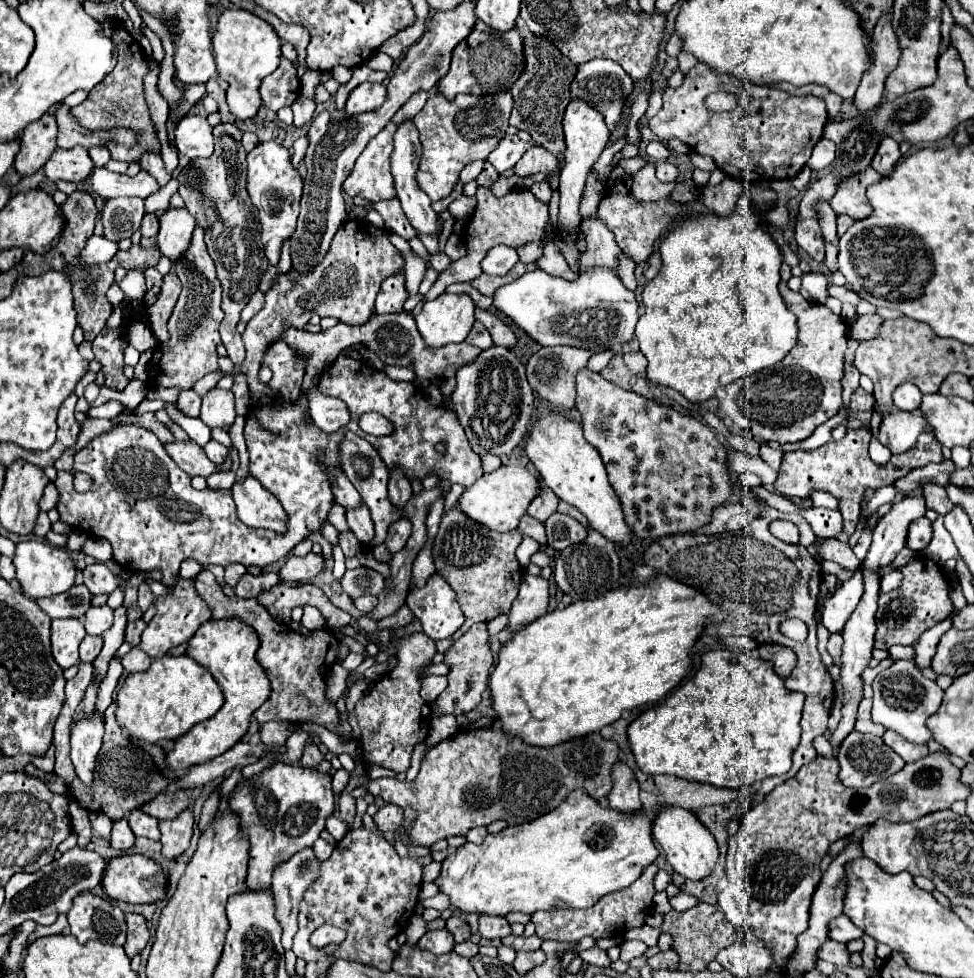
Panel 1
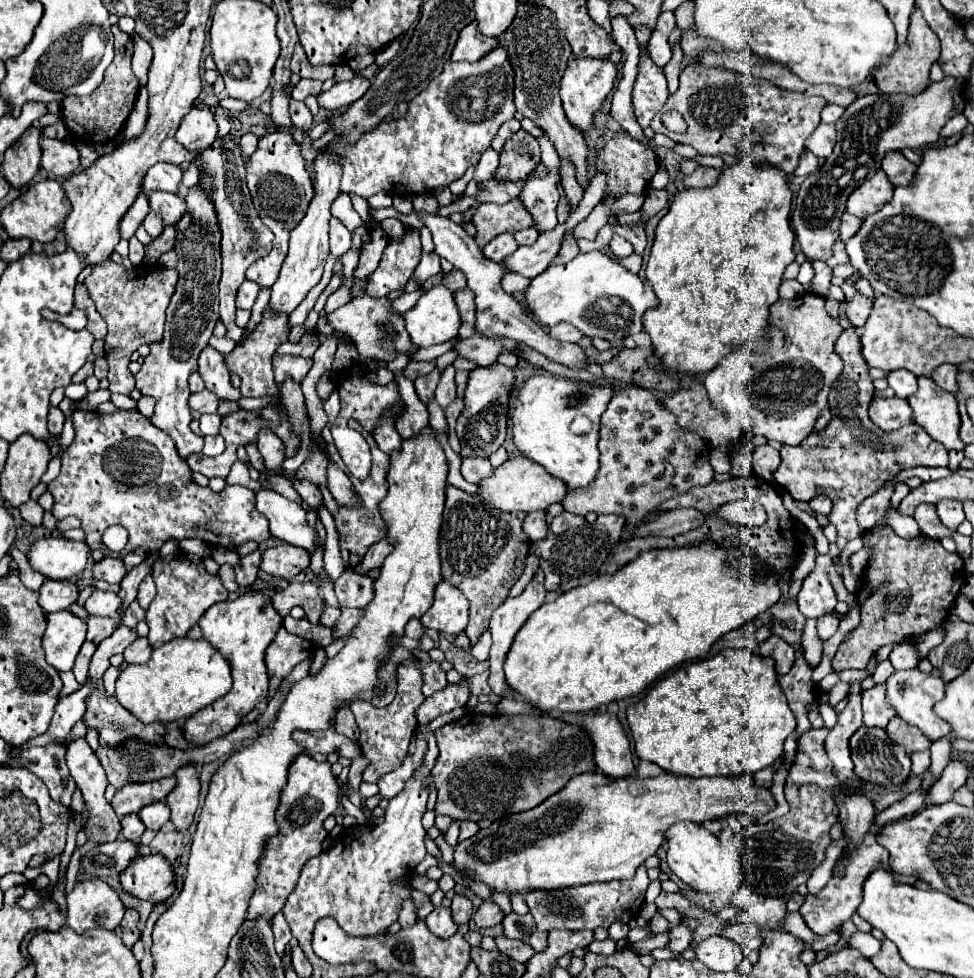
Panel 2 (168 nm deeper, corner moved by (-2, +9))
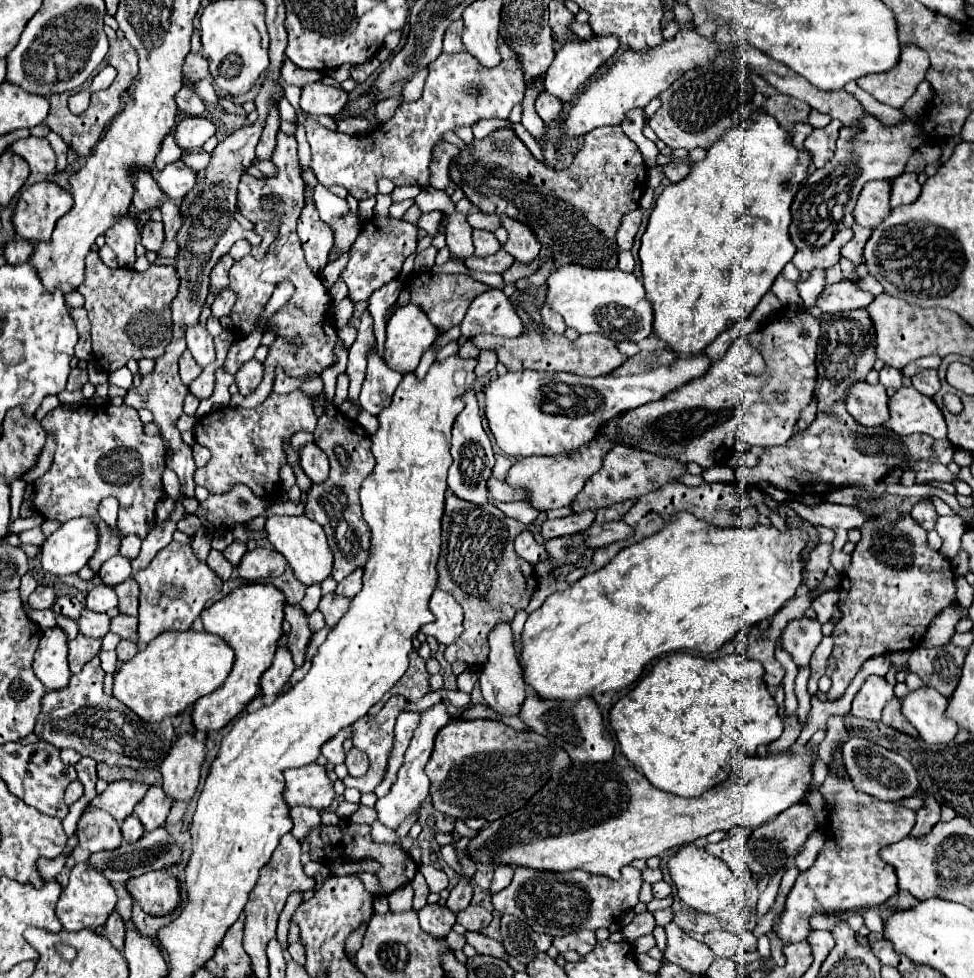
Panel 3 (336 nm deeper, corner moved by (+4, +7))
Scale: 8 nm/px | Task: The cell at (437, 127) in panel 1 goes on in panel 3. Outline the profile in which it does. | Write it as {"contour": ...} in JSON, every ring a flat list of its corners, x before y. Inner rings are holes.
{"contour":[[501,41,501,63,493,71,479,67,471,55,461,53,441,53,431,65,429,75,423,87,423,95,415,103,403,103,397,113,387,121,369,131,367,135,345,135,333,133,319,125,315,119,309,119,301,109,297,111,297,125,303,125,307,131,307,141,311,145,313,161,311,167,321,185,341,185,355,199,368,199,369,189,377,187,379,177,391,179,397,187,401,185,429,185,429,163,431,151,445,131,455,127,471,127,479,119,507,119,515,103,521,103,525,93,525,79,521,69,521,59,511,47]]}

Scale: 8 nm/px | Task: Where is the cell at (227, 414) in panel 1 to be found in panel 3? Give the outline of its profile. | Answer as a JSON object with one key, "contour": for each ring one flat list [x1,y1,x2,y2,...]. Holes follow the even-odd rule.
{"contour":[[201,323,185,327,185,341,187,341,187,349,201,367,207,367,209,363,215,361,213,335]]}

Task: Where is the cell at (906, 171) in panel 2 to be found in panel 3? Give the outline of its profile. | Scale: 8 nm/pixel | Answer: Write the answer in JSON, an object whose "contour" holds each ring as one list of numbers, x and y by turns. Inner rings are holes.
{"contour":[[903,173,903,175,899,175,899,179,893,179,893,183,895,183,895,187,891,189,891,207,893,209,899,205,909,205,921,195,921,185,917,183,915,173]]}

